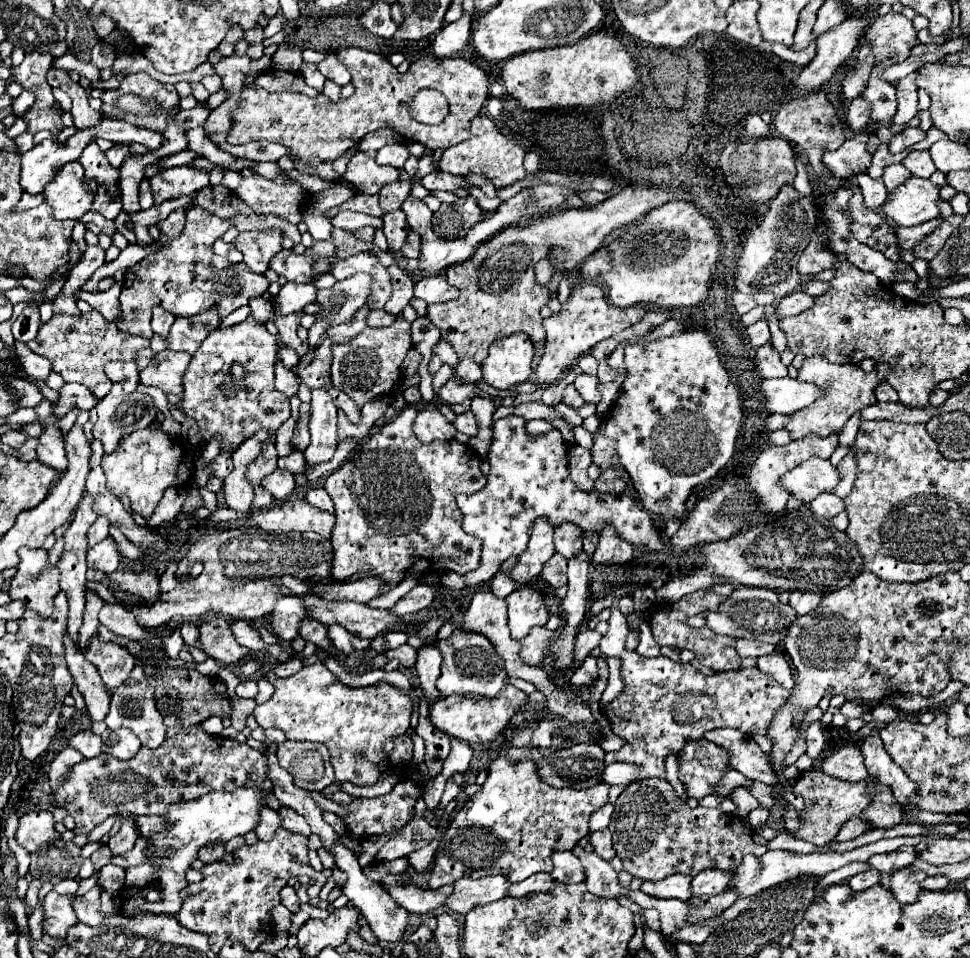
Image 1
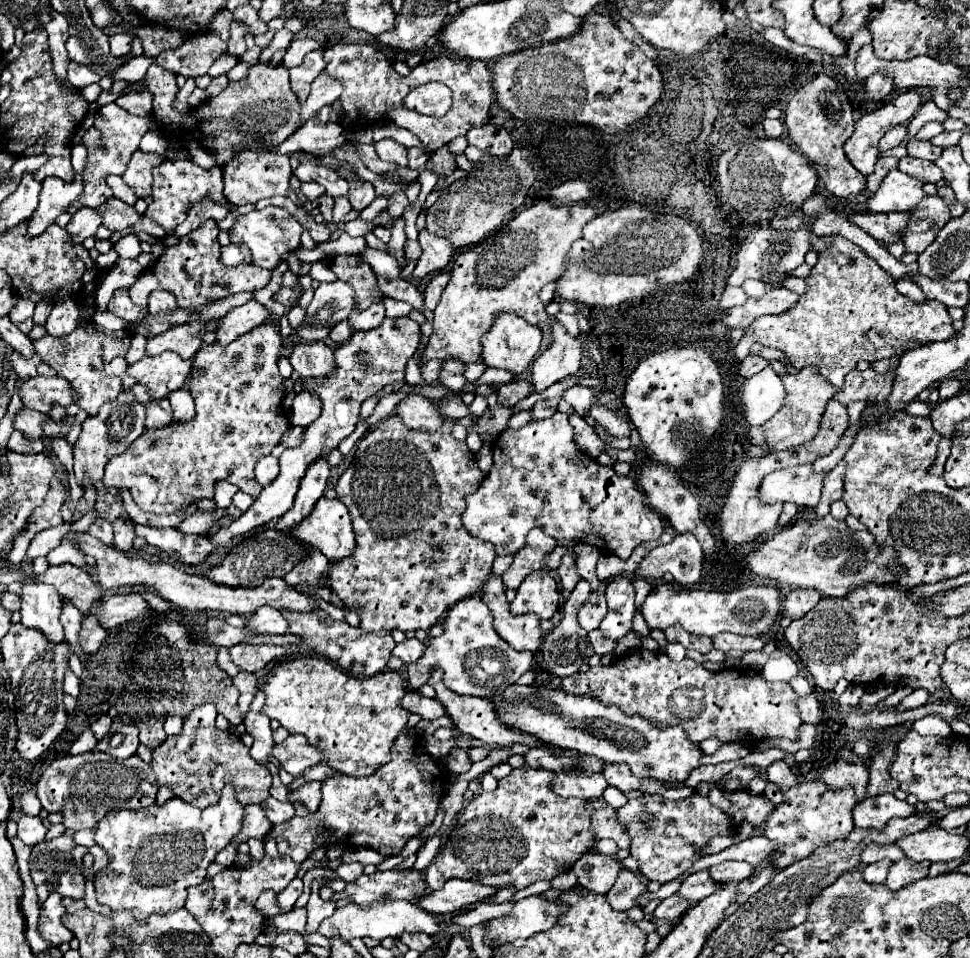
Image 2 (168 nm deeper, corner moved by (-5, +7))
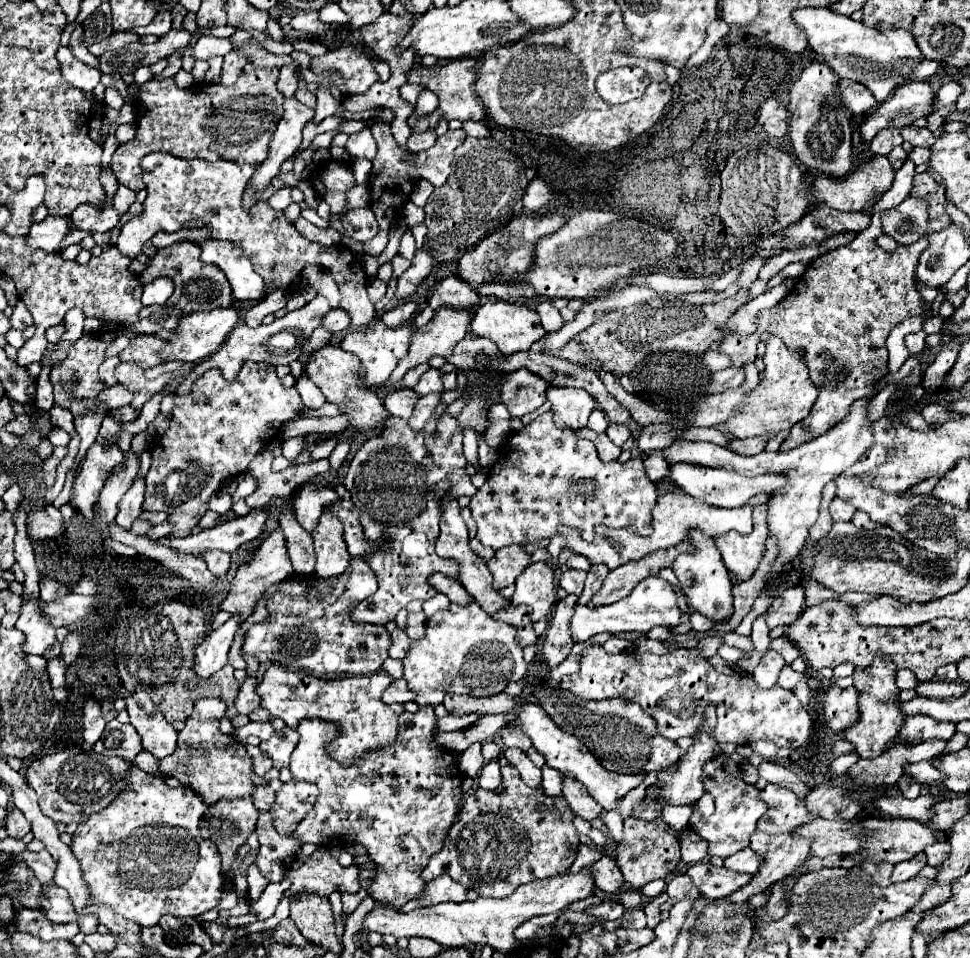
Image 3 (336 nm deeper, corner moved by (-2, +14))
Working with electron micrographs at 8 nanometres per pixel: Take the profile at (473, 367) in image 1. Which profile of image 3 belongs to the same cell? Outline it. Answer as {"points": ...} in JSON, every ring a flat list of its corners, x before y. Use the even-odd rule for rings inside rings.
{"points":[[429,368,421,380,417,382,417,386,413,388,417,392,417,396,427,396,427,394,439,394,443,392,443,382,441,382,441,372,437,368]]}

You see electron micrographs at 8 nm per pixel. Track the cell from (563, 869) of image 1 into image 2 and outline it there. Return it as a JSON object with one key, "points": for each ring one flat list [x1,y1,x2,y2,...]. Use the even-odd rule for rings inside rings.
{"points":[[592,851,582,853,578,863,574,863,572,867,572,871,578,877,578,883,590,889,592,893,608,893,608,889,616,881,618,869,620,863,614,861,610,855,592,853]]}

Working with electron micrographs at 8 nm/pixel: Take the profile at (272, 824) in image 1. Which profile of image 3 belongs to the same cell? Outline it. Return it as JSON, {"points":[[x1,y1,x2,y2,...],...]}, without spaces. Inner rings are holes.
{"points":[[249,796,225,800,211,804,205,812,205,838,213,840,221,854,221,868,227,878,235,878,233,862,237,860,237,850,247,842,247,836,257,824,259,812,253,806]]}

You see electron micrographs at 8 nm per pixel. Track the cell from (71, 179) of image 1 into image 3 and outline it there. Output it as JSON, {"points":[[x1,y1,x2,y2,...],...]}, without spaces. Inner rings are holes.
{"points":[[31,176,25,182,25,188,19,192,13,192,7,200,5,206,11,208,11,222,3,228,5,234,9,236,25,236,31,228,31,214,35,206,43,202,45,194,45,182,39,176]]}

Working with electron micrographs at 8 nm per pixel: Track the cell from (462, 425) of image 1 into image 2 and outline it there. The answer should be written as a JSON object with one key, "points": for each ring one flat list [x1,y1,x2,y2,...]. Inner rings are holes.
{"points":[[454,393,454,395,446,397,446,399,440,399,440,401,438,401,438,407,440,407,440,411,442,411,444,417,450,417,450,419,468,417,468,419,472,419,474,423,478,421,478,417,470,411,470,407,460,399,458,393]]}

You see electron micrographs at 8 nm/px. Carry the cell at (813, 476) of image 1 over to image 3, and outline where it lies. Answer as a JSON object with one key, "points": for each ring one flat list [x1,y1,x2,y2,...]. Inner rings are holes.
{"points":[[679,462,669,468,669,478,673,480,675,486,679,486,683,492,691,494,693,498,699,498,711,506,719,508,739,508,745,502,749,502,757,494,773,494,775,490,785,486,783,474,761,474,761,476,741,476,733,470,725,468,711,468,711,466,699,466,699,464,689,464,689,462]]}

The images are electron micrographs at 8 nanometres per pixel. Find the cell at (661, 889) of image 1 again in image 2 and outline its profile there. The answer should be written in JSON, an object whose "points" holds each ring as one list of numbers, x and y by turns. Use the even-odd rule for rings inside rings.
{"points":[[702,869,702,871,696,871,692,875,688,875,680,889,678,889,678,895,690,903,698,903,702,901,704,897,708,897,710,893,714,893,714,889,718,889,720,883,714,883,710,881,708,877,708,869]]}

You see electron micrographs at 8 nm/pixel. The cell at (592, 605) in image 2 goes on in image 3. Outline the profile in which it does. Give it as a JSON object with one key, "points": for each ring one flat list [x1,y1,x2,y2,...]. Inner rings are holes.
{"points":[[605,564,591,566,591,570,587,572,587,580,585,580,585,590,579,596,577,604,587,604,591,600,591,596,601,588,601,584,603,584,603,580,605,580,607,574,609,574,609,568]]}

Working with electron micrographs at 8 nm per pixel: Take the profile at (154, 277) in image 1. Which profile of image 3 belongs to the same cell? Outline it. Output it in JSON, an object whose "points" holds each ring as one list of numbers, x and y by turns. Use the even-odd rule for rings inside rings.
{"points":[[175,242,167,248,161,248,157,252,157,256,151,260,149,268,139,276,139,280,143,284,159,278,159,276,167,276,175,282,175,292,171,294,171,298,167,300,167,306,177,308,183,316,191,314,191,312,209,312,215,310,217,306,227,308,231,306,233,298,231,298,231,286,225,278,225,274,215,266,215,268,205,268,205,264,199,260,201,248,193,242]]}

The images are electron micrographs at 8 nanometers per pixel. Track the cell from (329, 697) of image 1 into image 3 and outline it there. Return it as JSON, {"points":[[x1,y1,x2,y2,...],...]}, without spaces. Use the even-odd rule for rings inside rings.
{"points":[[273,664,257,686,257,694,261,696,261,706,267,708,271,716,285,720,289,728,295,728,301,718,323,718,337,724,341,734,335,742,331,742,331,746,327,746,327,750,337,762,349,766,353,758,361,758,365,752,387,746,395,738,397,718,403,712,403,704,385,706,381,702,381,694,391,682,393,678,383,672,371,676,321,680,305,674,303,670,291,672,279,664]]}

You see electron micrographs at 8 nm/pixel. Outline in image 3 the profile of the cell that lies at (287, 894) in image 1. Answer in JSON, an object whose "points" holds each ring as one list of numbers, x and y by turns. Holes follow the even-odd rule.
{"points":[[287,880,267,884,267,888,261,894,261,898,255,904,251,904,251,914,255,914,257,920,271,918,275,908,277,908,277,904,279,904,279,900,283,898,285,890,287,890]]}

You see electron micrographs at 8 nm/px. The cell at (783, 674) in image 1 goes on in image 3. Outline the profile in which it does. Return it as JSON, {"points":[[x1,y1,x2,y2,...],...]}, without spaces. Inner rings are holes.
{"points":[[765,652,759,666,753,670,753,680,759,688,771,688,777,682,777,676,781,672,781,668,785,666,785,660,779,652]]}

